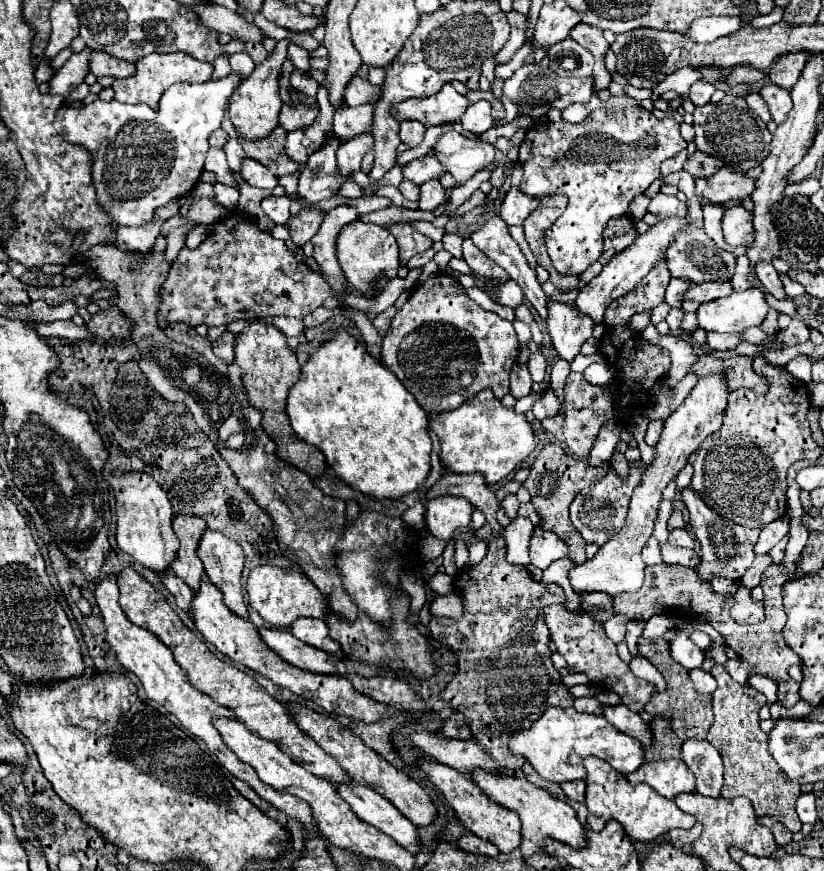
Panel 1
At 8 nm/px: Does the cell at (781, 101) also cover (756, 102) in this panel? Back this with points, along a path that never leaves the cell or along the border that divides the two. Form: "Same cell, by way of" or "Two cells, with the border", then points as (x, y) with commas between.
Two cells, with the border (759, 93), (763, 97), (763, 100), (765, 100), (765, 102), (767, 103), (772, 119)

